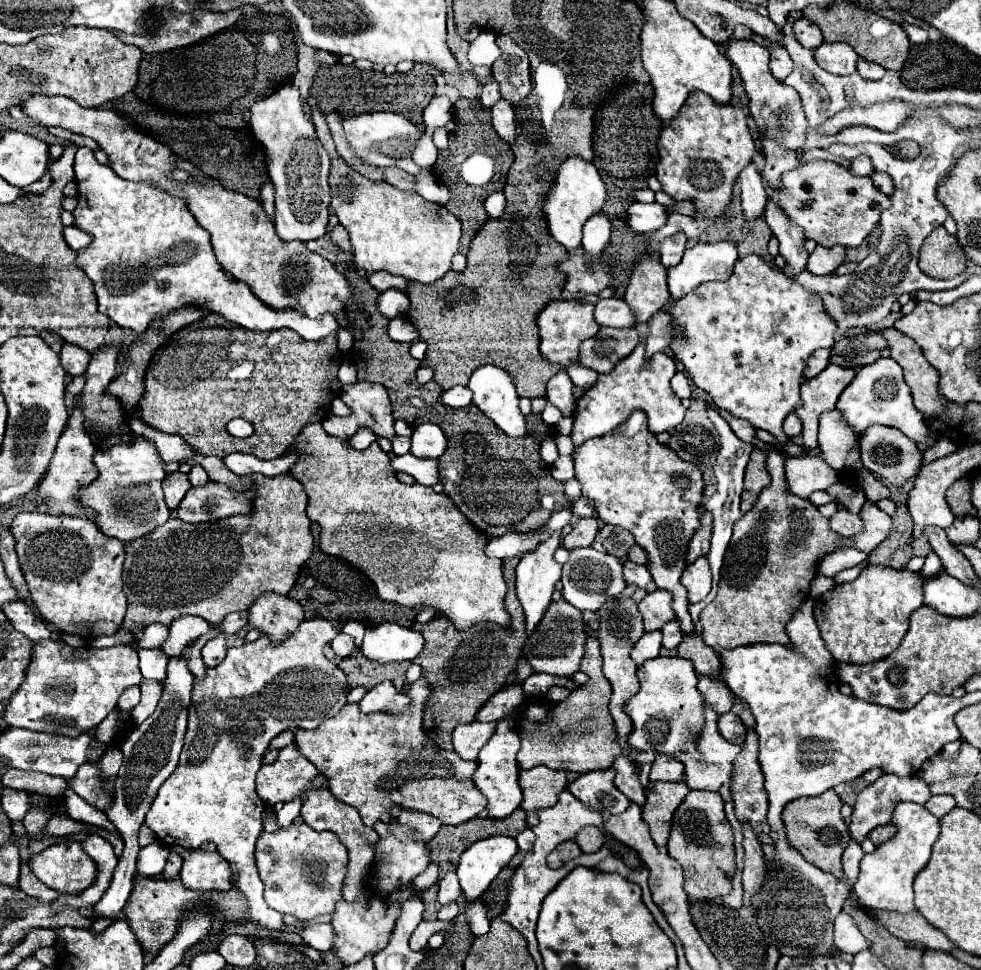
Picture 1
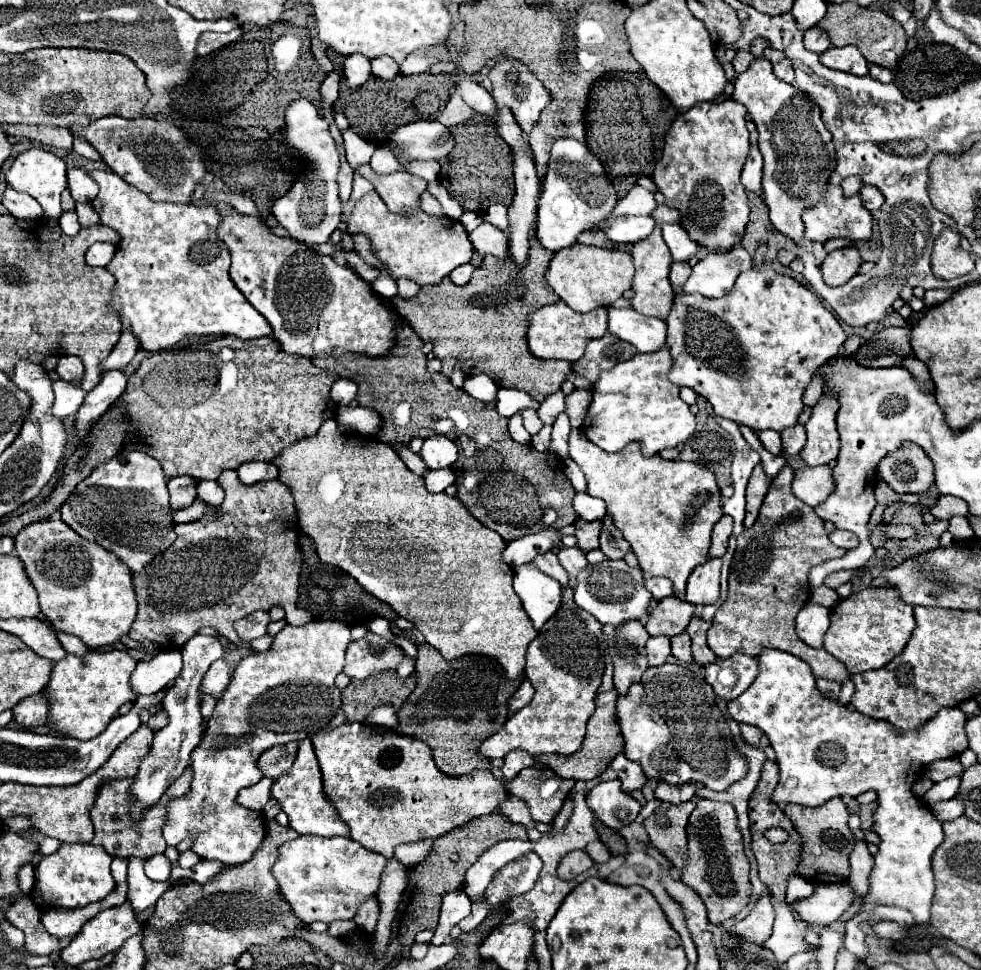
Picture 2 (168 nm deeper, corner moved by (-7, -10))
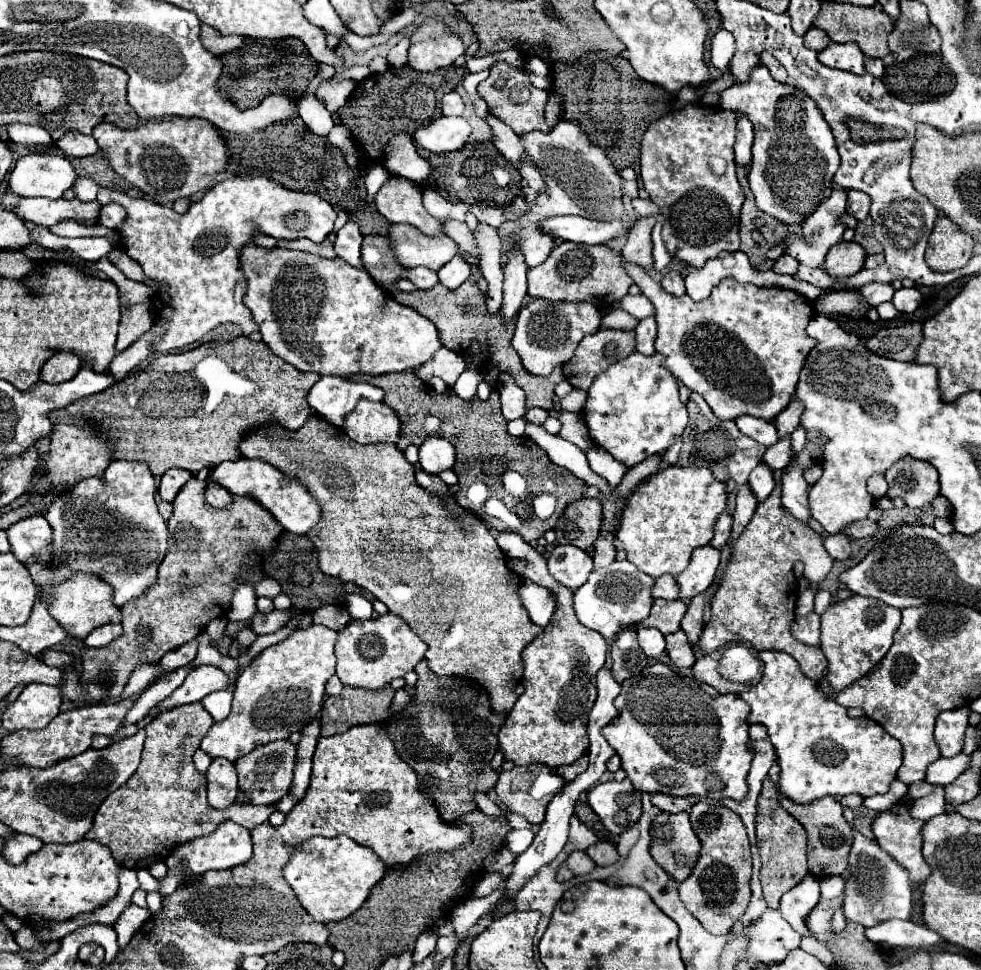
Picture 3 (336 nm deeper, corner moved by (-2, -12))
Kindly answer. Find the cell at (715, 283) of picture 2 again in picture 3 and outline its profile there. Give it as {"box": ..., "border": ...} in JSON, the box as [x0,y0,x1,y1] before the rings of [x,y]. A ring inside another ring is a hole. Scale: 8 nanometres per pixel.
{"box":[685,251,823,301],"border":[[[723,251],[723,253],[719,253],[719,257],[709,259],[701,269],[689,269],[689,275],[685,277],[687,293],[689,293],[689,297],[691,297],[693,301],[705,301],[705,299],[711,295],[711,289],[713,289],[715,285],[719,285],[719,281],[725,279],[725,277],[733,277],[733,279],[737,279],[739,283],[755,283],[755,285],[759,285],[759,287],[787,287],[787,289],[791,289],[791,291],[797,291],[797,293],[805,295],[809,301],[813,301],[815,297],[819,297],[819,295],[823,293],[819,287],[809,285],[809,283],[805,283],[805,281],[801,281],[801,279],[797,279],[797,277],[791,277],[791,275],[777,275],[777,273],[773,273],[773,271],[765,271],[765,273],[755,271],[755,269],[751,267],[747,255],[741,253],[741,251],[735,251],[735,253]]]}

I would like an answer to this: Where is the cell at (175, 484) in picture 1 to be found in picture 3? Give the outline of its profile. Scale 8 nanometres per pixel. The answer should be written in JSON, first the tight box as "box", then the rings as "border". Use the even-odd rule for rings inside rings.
{"box":[159,467,193,501],"border":[[[173,467],[169,471],[163,473],[161,477],[161,483],[159,483],[159,497],[163,497],[165,501],[173,501],[179,493],[179,489],[191,479],[193,475],[185,469],[179,469],[179,467]]]}

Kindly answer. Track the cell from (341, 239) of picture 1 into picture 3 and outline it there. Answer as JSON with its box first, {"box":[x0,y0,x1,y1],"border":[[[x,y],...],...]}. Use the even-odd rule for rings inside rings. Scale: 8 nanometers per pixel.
{"box":[361,235,405,287],"border":[[[367,235],[361,245],[361,261],[363,261],[363,267],[369,271],[369,275],[375,281],[379,281],[379,285],[389,287],[391,283],[401,279],[405,273],[405,267],[391,253],[387,237]]]}

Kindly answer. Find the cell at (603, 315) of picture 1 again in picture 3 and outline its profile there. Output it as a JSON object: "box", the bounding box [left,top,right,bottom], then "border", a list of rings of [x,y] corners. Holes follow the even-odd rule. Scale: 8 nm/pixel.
{"box":[635,317,657,355],"border":[[[647,317],[639,321],[635,327],[637,333],[637,351],[643,355],[653,355],[655,353],[655,339],[657,339],[657,323],[655,317]]]}

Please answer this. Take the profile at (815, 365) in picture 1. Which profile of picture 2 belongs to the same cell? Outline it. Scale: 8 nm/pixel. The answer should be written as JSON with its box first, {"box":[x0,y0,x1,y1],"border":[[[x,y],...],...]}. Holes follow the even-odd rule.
{"box":[804,377,824,405],"border":[[[814,377],[810,381],[810,385],[804,391],[804,405],[816,405],[816,401],[820,399],[820,395],[824,393],[824,379],[822,377]]]}

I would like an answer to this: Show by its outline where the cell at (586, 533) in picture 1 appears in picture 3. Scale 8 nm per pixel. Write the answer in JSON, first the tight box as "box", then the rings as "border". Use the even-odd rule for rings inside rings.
{"box":[555,497,603,555],"border":[[[581,497],[567,505],[563,517],[555,525],[557,543],[567,543],[593,555],[593,543],[601,527],[603,503],[597,497]]]}

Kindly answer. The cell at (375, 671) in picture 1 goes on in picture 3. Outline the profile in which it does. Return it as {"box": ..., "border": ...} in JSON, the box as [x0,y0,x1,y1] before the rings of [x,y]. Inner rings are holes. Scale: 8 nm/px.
{"box":[321,685,395,735],"border":[[[387,685],[379,691],[343,687],[339,697],[327,697],[321,711],[323,735],[339,735],[355,725],[379,723],[391,717],[389,705],[395,691]]]}

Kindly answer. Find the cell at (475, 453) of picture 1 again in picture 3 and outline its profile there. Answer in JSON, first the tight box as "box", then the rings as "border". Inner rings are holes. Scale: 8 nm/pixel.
{"box":[351,371,587,543],"border":[[[401,371],[401,373],[389,373],[389,375],[351,375],[351,381],[363,381],[363,383],[371,383],[375,387],[381,387],[385,391],[385,403],[397,413],[397,417],[403,421],[403,433],[397,441],[397,449],[405,449],[409,445],[421,445],[425,441],[425,437],[419,435],[419,417],[425,415],[435,415],[443,421],[439,435],[449,439],[453,443],[453,447],[457,449],[457,461],[455,461],[455,475],[459,477],[459,491],[455,495],[455,499],[459,501],[461,507],[467,507],[469,511],[475,511],[481,515],[481,519],[491,527],[491,529],[507,529],[511,531],[509,525],[505,523],[497,523],[497,519],[489,517],[485,513],[485,501],[491,497],[501,499],[509,511],[513,511],[517,515],[517,519],[521,519],[523,523],[517,527],[517,533],[523,535],[523,539],[527,543],[535,543],[533,539],[541,539],[543,533],[547,529],[553,529],[557,519],[563,515],[565,505],[569,505],[571,501],[579,501],[579,497],[583,495],[583,491],[587,489],[587,483],[581,481],[579,477],[575,477],[571,471],[557,467],[555,463],[551,463],[551,459],[547,457],[547,453],[529,437],[513,437],[507,431],[507,419],[501,415],[501,407],[499,407],[499,393],[491,391],[491,397],[487,401],[481,399],[469,399],[463,401],[461,397],[457,397],[451,389],[447,389],[445,393],[435,393],[427,383],[423,383],[421,379],[415,377],[415,373],[409,371]],[[505,471],[517,471],[525,477],[527,481],[527,499],[513,499],[509,493],[505,493],[503,489],[503,473]],[[541,493],[553,493],[557,495],[557,511],[553,513],[551,519],[547,521],[539,521],[533,525],[533,505],[531,499],[541,495]]]}

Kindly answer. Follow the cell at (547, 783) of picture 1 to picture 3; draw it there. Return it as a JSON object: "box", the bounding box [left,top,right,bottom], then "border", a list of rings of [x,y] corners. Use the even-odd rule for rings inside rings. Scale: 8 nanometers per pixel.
{"box":[495,765,565,825],"border":[[[527,765],[527,767],[513,767],[511,771],[501,771],[495,783],[495,793],[497,793],[497,799],[505,803],[509,811],[523,815],[533,825],[539,825],[545,819],[545,809],[549,801],[563,785],[565,781],[555,769],[547,765]]]}

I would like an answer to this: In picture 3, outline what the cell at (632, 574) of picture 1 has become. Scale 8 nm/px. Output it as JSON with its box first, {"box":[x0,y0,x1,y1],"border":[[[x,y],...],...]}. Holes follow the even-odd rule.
{"box":[653,575,681,599],"border":[[[663,575],[663,577],[655,579],[653,597],[655,597],[655,599],[679,599],[681,595],[679,595],[679,585],[677,585],[675,577]]]}

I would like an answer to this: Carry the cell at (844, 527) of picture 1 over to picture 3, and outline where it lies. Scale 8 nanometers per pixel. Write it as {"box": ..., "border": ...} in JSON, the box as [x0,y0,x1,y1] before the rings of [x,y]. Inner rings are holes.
{"box":[825,533,851,561],"border":[[[837,533],[837,535],[829,535],[825,537],[825,549],[829,551],[829,555],[835,561],[845,561],[851,555],[851,547],[849,547],[849,537]]]}

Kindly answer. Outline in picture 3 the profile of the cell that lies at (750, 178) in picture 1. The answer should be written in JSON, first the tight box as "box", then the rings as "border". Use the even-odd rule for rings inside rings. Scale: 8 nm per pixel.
{"box":[735,115,753,167],"border":[[[741,115],[737,119],[737,139],[735,139],[735,161],[743,167],[751,163],[751,145],[753,145],[753,125],[751,121]]]}

